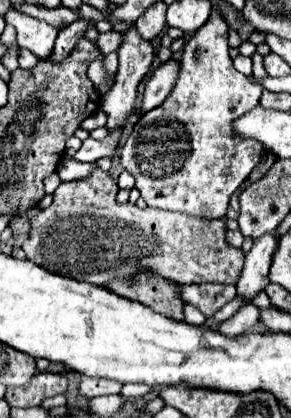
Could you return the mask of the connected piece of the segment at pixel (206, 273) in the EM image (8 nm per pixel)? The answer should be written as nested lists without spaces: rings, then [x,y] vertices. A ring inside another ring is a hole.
[[[93,170],[85,180],[61,182],[53,194],[51,206],[37,212],[29,222],[31,232],[21,246],[27,260],[53,274],[91,282],[103,288],[115,278],[135,280],[139,272],[151,272],[175,284],[237,284],[237,280],[241,278],[241,268],[245,264],[245,252],[243,248],[233,248],[227,242],[225,220],[205,220],[199,216],[187,216],[159,208],[141,210],[129,202],[119,204],[115,200],[117,192],[119,186],[111,178],[111,174],[103,170]]]

